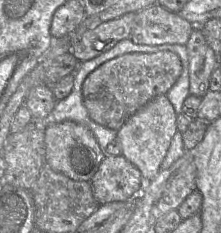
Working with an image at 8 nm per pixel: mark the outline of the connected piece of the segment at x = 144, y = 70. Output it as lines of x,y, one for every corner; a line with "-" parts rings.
171,51
125,54
100,65
83,82
83,104
97,124
118,130
155,97
165,95
181,74
181,62

